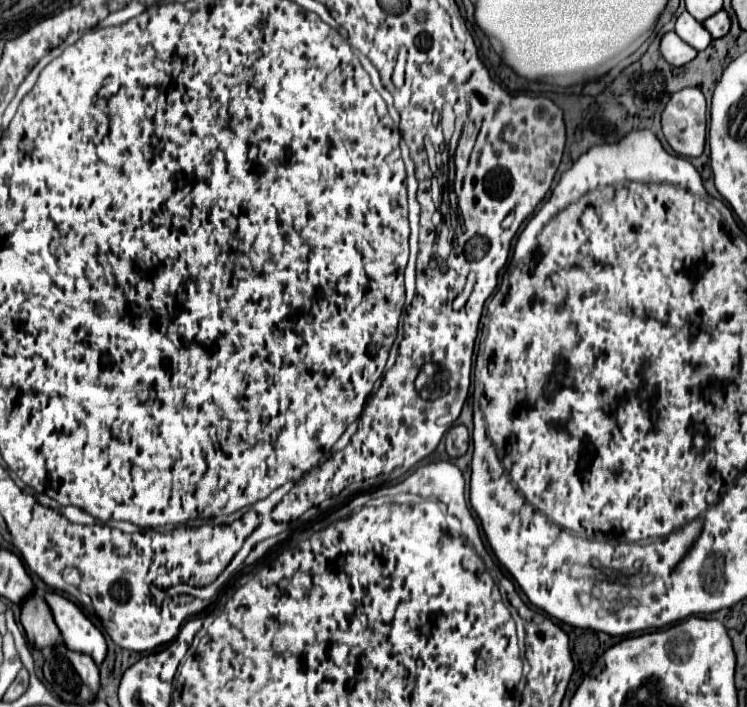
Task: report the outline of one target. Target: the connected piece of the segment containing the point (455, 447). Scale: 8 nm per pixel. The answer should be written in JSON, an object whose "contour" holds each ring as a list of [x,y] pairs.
{"contour":[[[456,425],[446,433],[446,453],[452,459],[464,455],[468,451],[468,443],[470,443],[470,435],[464,425]]]}

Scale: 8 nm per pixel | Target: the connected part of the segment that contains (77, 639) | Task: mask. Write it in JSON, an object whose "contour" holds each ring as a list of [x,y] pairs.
{"contour":[[[46,593],[44,595],[48,607],[52,609],[54,621],[60,629],[60,635],[64,643],[72,651],[82,651],[90,655],[98,665],[106,657],[106,639],[104,635],[92,625],[92,621],[66,597],[58,593]]]}

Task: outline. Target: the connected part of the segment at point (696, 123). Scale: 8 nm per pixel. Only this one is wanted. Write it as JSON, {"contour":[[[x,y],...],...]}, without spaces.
{"contour":[[[688,87],[672,95],[662,113],[662,131],[678,155],[702,155],[706,141],[706,99],[700,89]]]}

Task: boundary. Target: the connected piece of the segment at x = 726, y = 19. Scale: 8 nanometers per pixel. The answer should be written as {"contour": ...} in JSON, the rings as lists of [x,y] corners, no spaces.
{"contour":[[[722,9],[722,11],[718,11],[716,15],[712,15],[710,19],[706,19],[702,25],[708,29],[708,33],[710,33],[714,39],[724,37],[724,35],[730,31],[730,15]]]}

